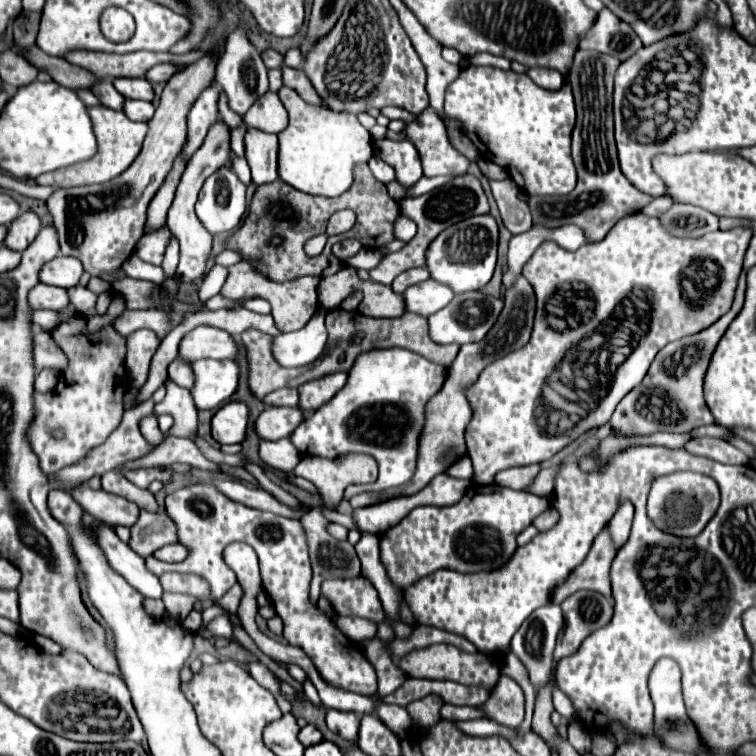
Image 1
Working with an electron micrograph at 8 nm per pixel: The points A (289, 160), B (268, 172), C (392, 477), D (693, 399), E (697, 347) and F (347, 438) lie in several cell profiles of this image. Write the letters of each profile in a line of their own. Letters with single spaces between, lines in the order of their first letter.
A
B
C F
D E

